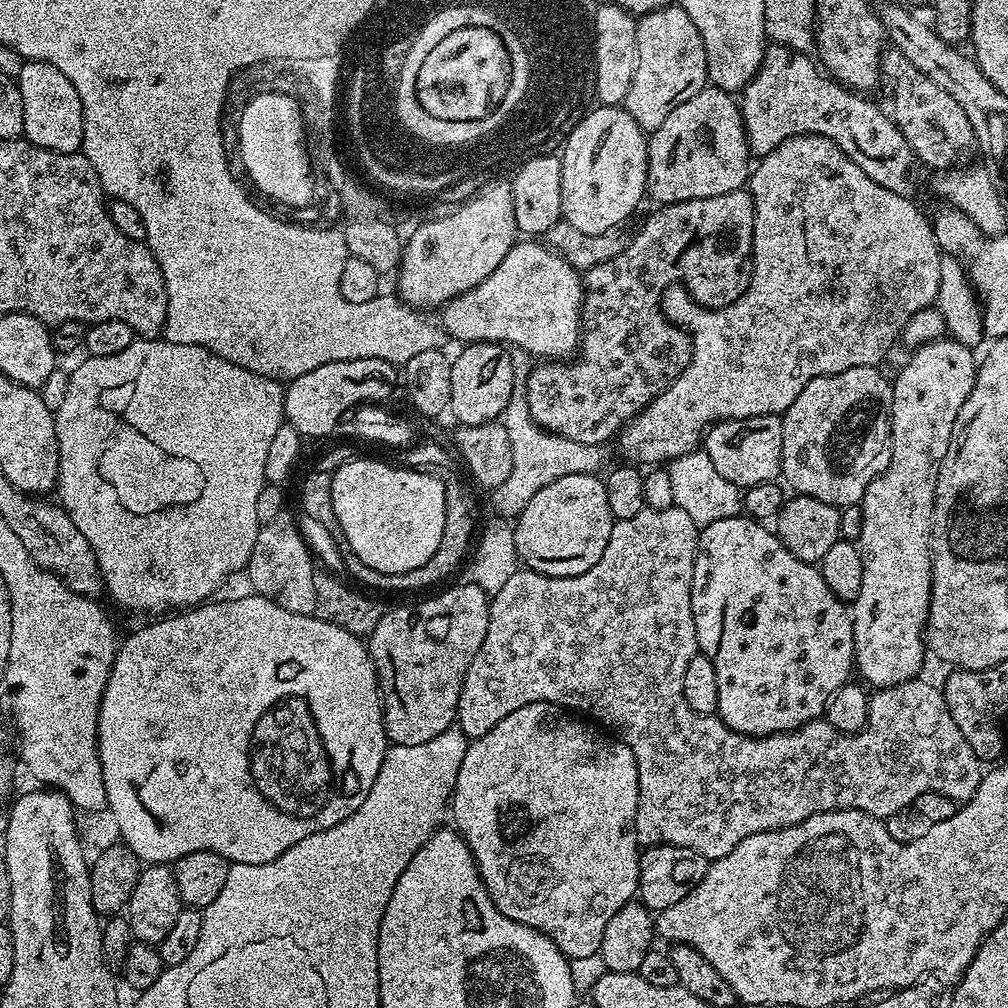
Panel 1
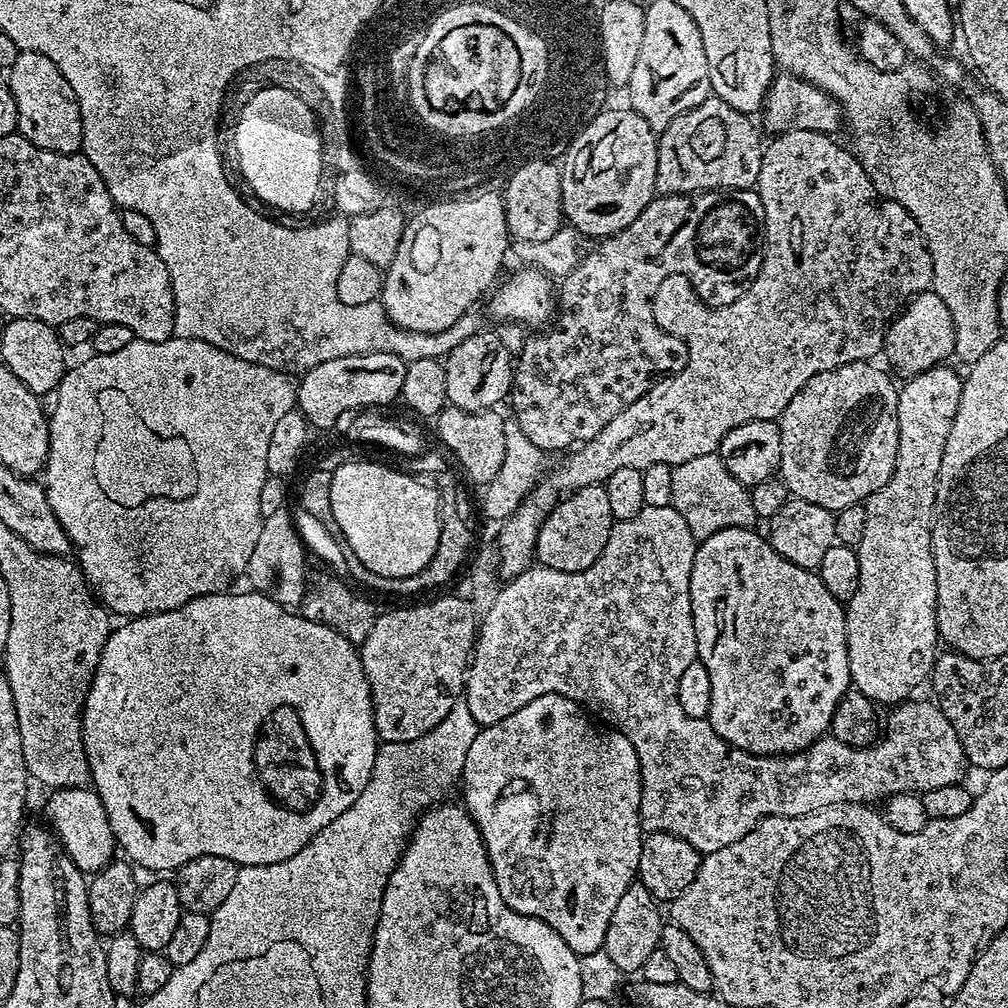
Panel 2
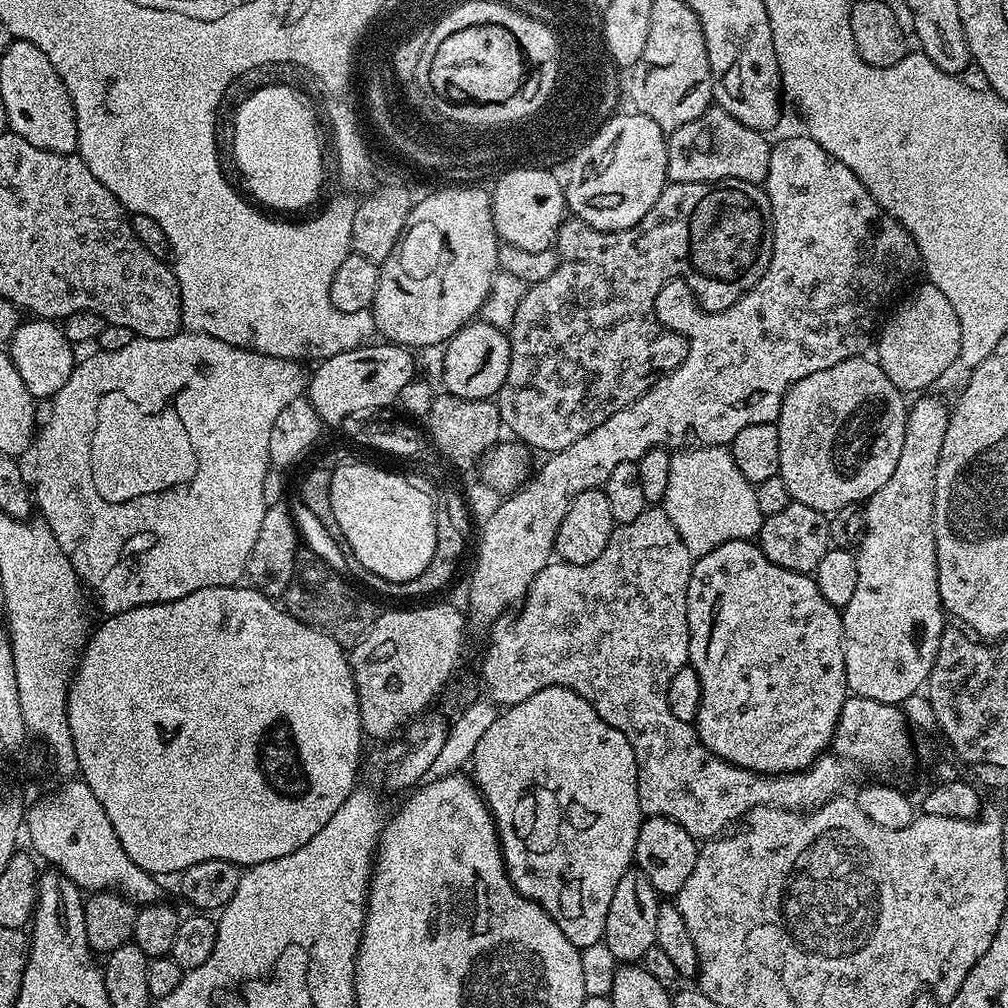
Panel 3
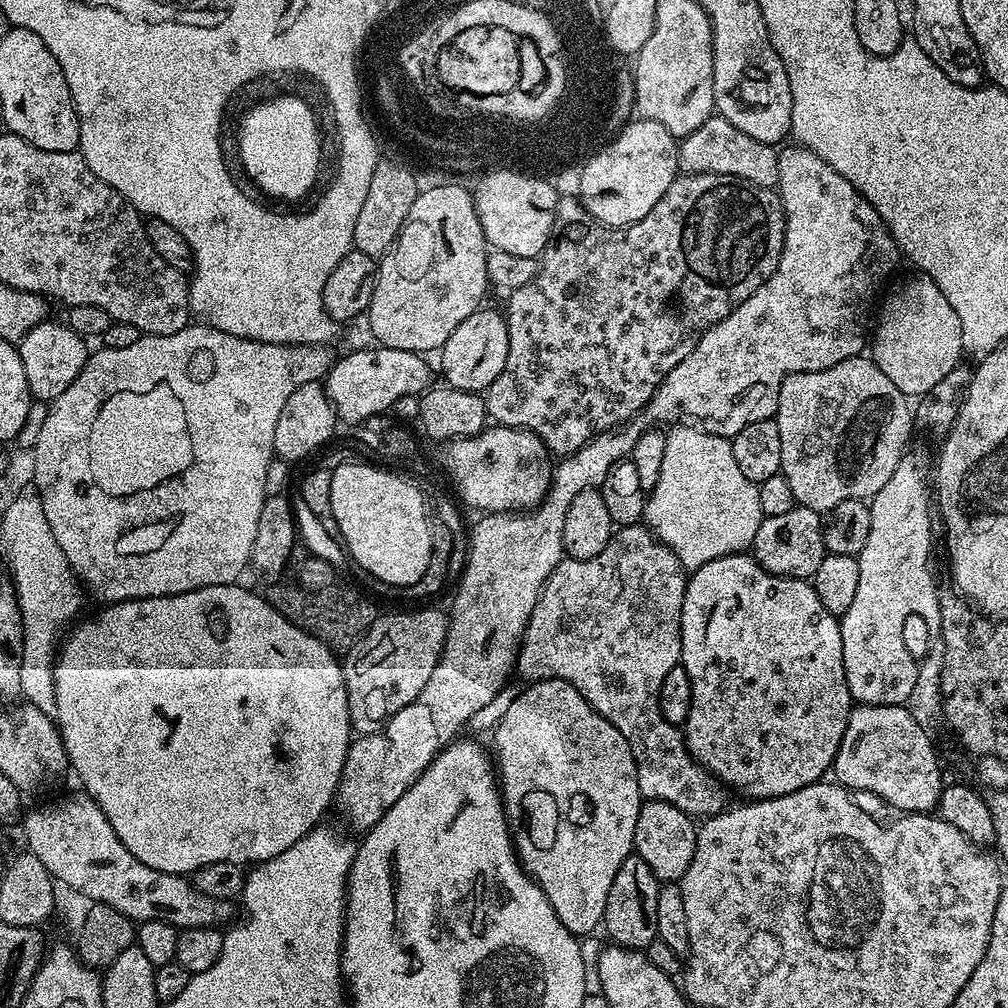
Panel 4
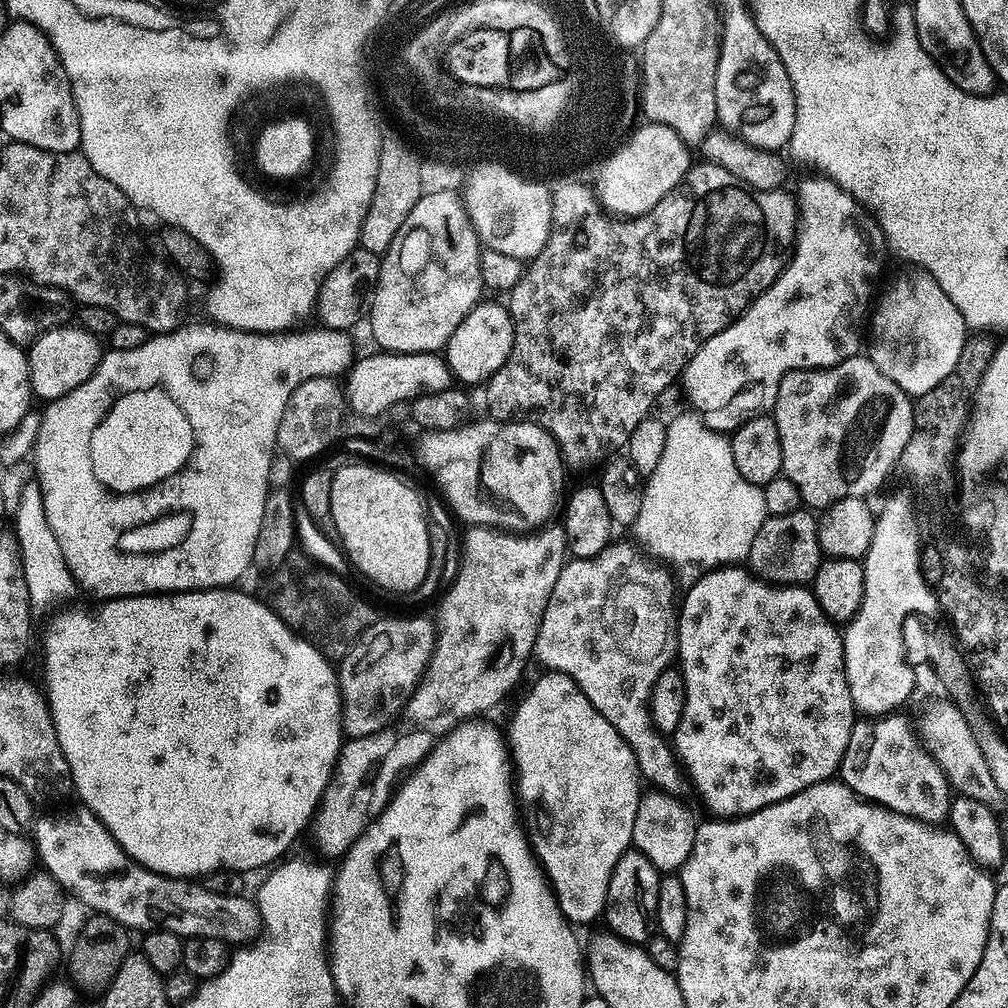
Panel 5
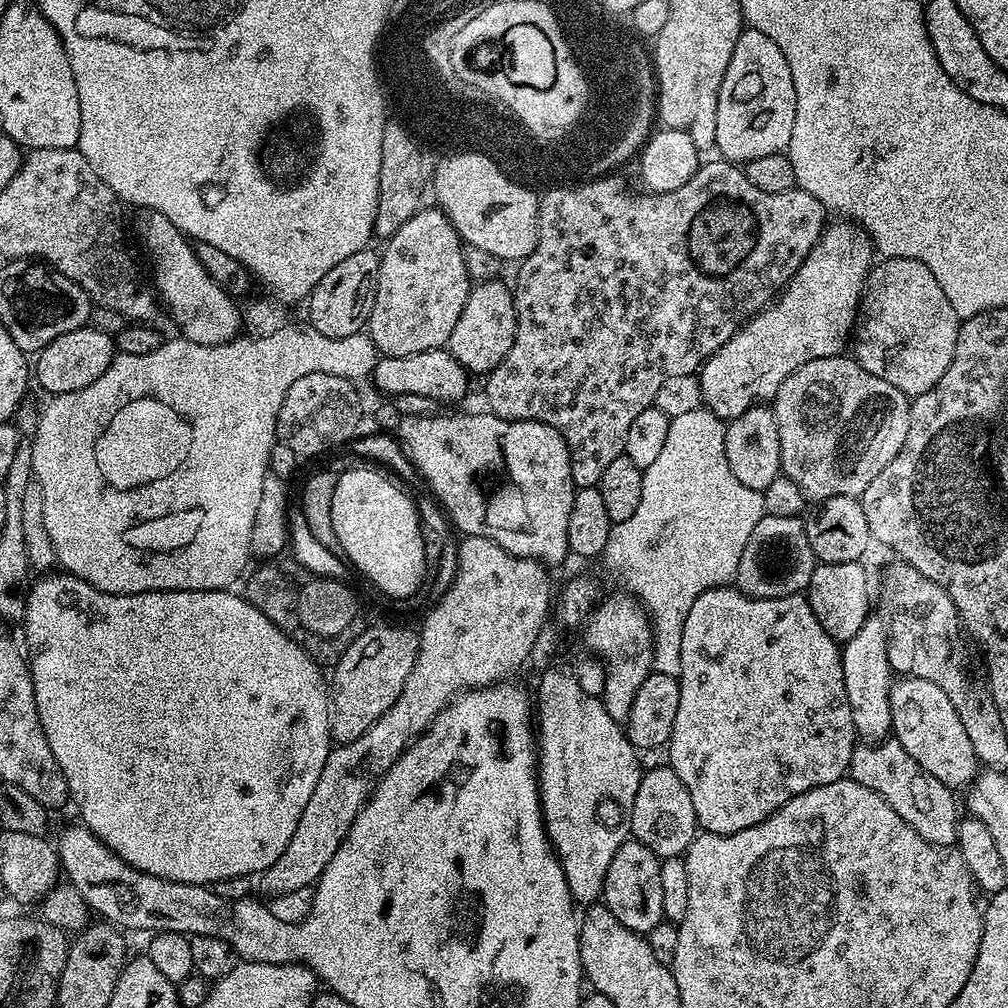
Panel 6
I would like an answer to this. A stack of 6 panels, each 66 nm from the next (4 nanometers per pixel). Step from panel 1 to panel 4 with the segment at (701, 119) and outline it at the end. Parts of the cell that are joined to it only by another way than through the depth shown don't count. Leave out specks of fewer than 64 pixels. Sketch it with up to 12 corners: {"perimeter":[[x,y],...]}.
{"perimeter":[[712,115],[678,144],[685,173],[775,189],[779,151]]}

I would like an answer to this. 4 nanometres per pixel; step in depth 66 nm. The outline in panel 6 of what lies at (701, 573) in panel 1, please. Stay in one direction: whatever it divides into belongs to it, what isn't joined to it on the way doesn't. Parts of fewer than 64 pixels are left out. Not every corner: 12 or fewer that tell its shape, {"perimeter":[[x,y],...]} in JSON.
{"perimeter":[[711,588],[667,763],[703,831],[845,779],[842,648],[803,595]]}

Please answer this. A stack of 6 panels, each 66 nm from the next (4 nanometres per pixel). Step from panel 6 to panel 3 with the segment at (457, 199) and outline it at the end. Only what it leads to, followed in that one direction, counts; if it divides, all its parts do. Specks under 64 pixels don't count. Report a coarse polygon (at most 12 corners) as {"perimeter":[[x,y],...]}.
{"perimeter":[[555,171],[513,172],[491,189],[494,230],[546,250],[566,219]]}

